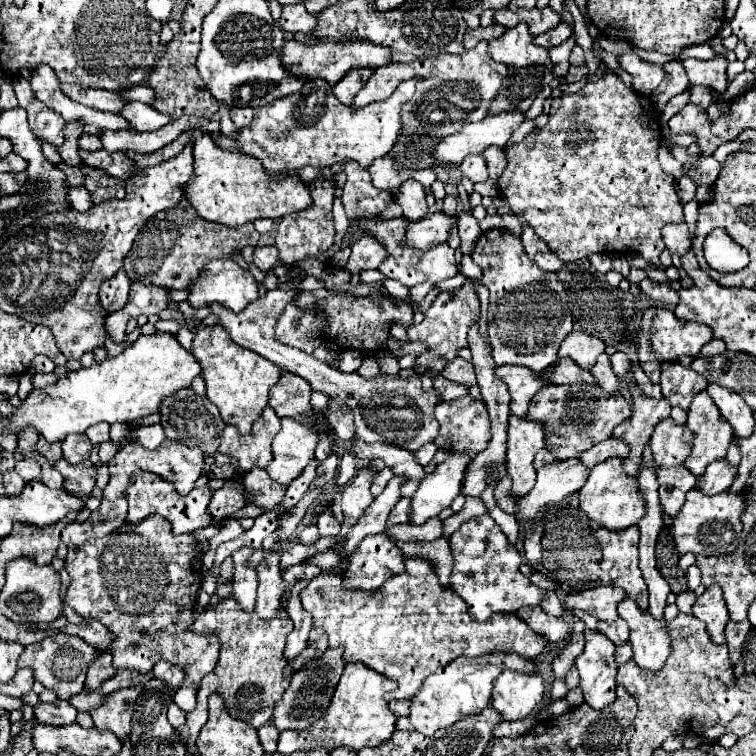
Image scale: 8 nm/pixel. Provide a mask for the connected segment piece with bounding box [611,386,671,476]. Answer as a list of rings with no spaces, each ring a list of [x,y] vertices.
[[[631,386],[631,396],[633,396],[633,414],[629,420],[625,420],[613,430],[611,438],[623,440],[629,446],[629,456],[625,456],[621,464],[629,476],[635,476],[637,468],[641,466],[643,448],[649,442],[655,424],[669,416],[671,406],[667,404],[665,398],[653,400],[643,396],[639,386]]]

